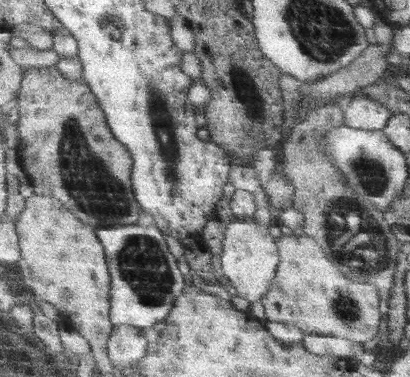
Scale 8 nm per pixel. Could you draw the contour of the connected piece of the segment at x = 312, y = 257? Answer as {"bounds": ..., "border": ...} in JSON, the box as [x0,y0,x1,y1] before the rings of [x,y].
{"bounds":[264,234,382,342],"border":[[[308,234],[282,235],[277,239],[282,263],[273,287],[264,302],[272,322],[299,326],[307,335],[337,336],[356,342],[370,342],[380,332],[382,297],[379,288],[366,278],[360,264],[342,270],[342,264],[332,262],[319,240]]]}

